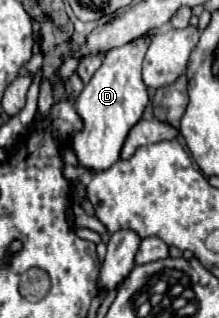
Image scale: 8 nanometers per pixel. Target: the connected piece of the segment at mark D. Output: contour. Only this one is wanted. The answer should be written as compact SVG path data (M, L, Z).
M140 37L132 43L116 47L104 55L102 67L94 73L90 83L76 99L76 113L82 119L82 129L72 135L72 149L78 157L78 165L90 171L104 171L120 159L122 145L128 131L140 121L148 103L148 89L142 81L142 61L148 47L148 39Z

